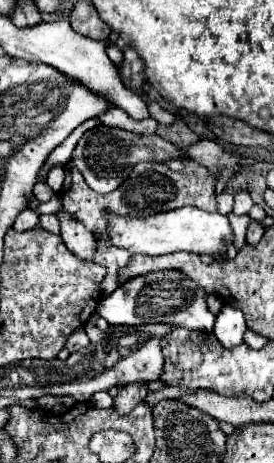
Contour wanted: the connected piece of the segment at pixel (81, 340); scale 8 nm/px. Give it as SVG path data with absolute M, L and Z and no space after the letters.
M80 327L80 329L74 331L74 335L70 335L70 339L66 341L66 349L68 349L70 353L74 353L74 351L80 351L82 347L86 347L88 343L90 343L90 339L88 339L86 331Z

